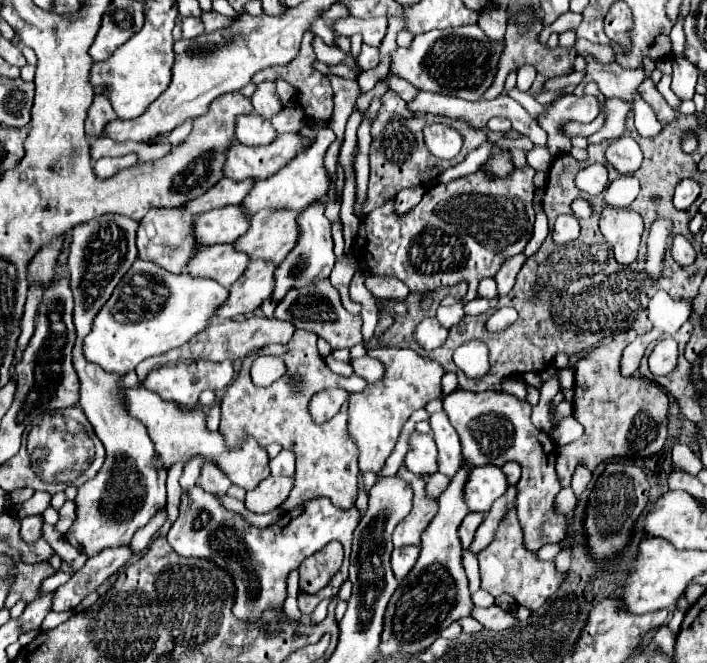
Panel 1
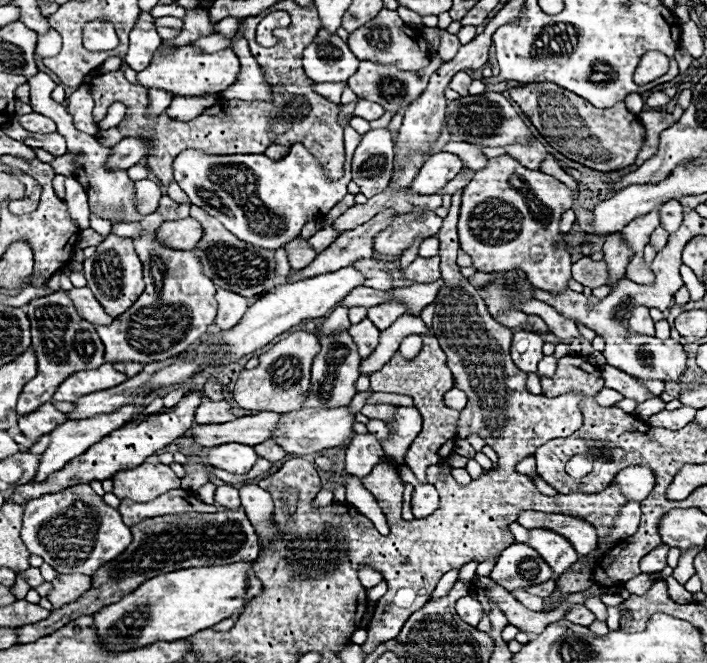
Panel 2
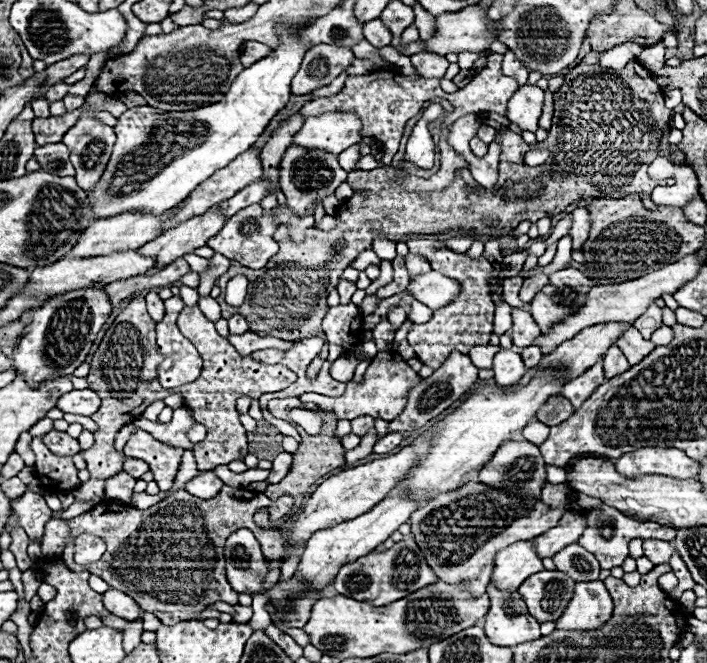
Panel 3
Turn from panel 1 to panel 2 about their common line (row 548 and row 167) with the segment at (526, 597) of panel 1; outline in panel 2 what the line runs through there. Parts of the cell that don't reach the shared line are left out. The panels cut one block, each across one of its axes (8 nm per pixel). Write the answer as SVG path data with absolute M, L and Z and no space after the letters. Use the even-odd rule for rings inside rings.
M510 154L490 158L462 192L458 220L460 248L472 256L476 270L504 272L522 268L532 286L560 294L572 278L572 262L568 250L558 250L554 242L562 238L562 232L558 230L560 216L570 210L572 204L574 192L554 176L524 168ZM512 176L518 176L520 188L510 184Z

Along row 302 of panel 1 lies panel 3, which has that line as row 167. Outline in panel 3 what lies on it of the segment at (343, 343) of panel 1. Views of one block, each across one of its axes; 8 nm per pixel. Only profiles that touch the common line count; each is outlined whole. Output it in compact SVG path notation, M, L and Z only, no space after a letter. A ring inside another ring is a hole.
M292 144L282 160L280 160L280 188L286 194L286 206L294 212L314 212L314 206L318 200L324 200L328 194L332 194L342 182L348 180L348 172L340 168L338 156L324 152L324 150L312 150Z

